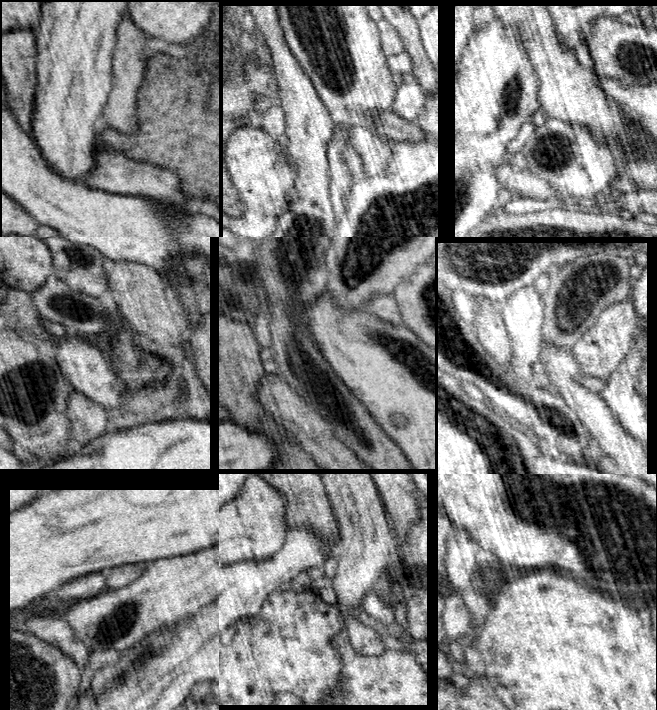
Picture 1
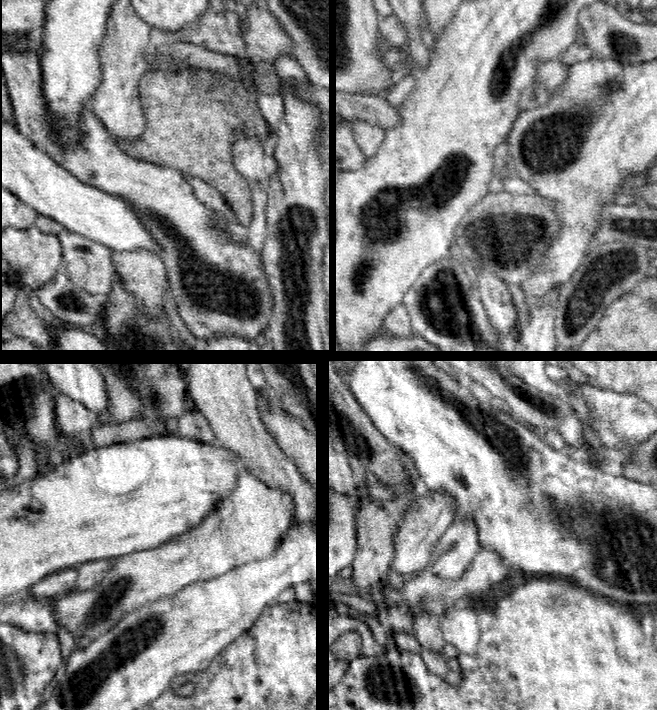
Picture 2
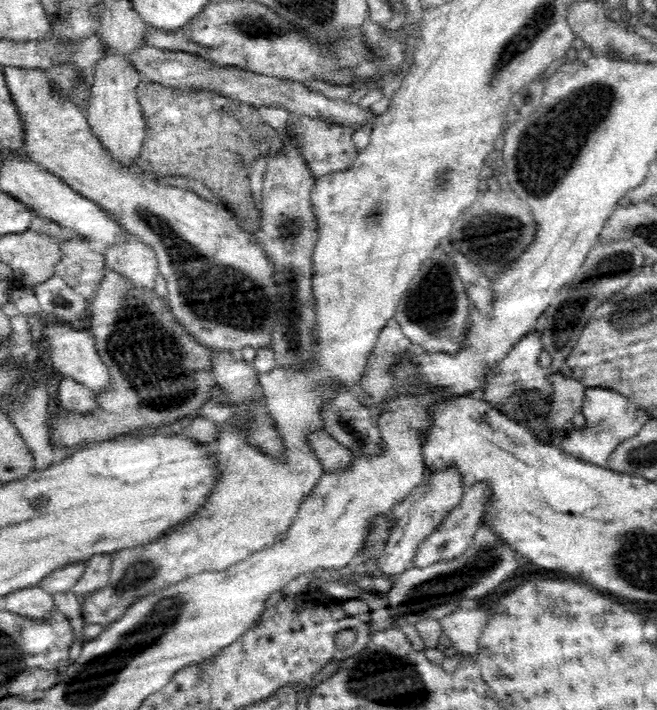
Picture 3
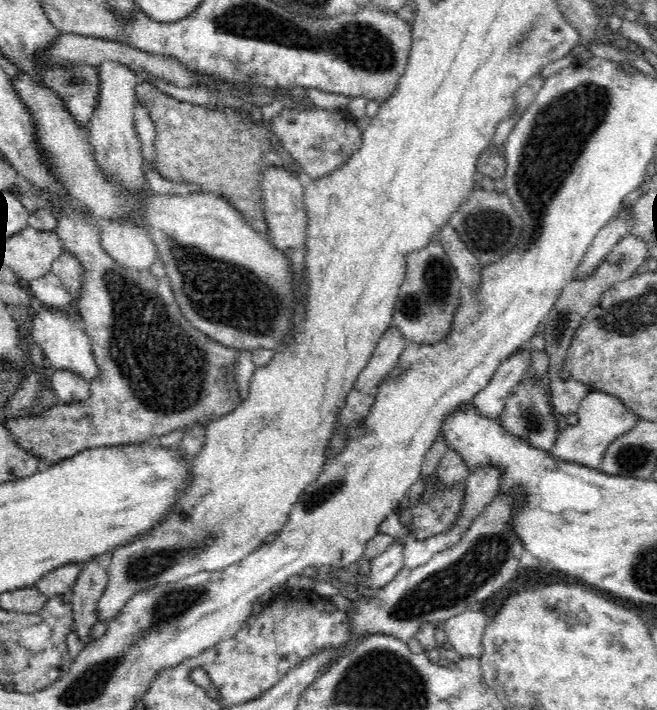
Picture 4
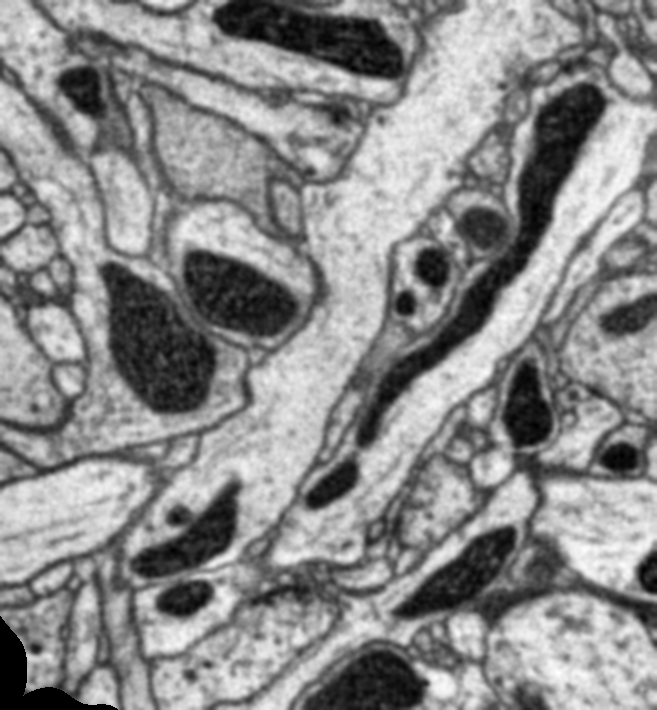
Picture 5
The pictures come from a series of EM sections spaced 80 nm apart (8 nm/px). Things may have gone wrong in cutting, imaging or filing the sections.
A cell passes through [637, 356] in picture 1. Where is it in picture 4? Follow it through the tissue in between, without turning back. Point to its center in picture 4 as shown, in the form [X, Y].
[603, 418]

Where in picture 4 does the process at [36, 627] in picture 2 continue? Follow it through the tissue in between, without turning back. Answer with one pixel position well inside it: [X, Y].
[27, 601]

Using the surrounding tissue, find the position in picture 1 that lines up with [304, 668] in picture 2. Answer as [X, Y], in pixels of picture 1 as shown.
[306, 655]

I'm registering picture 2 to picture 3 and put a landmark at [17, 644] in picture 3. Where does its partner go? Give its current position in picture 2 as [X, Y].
[4, 652]

